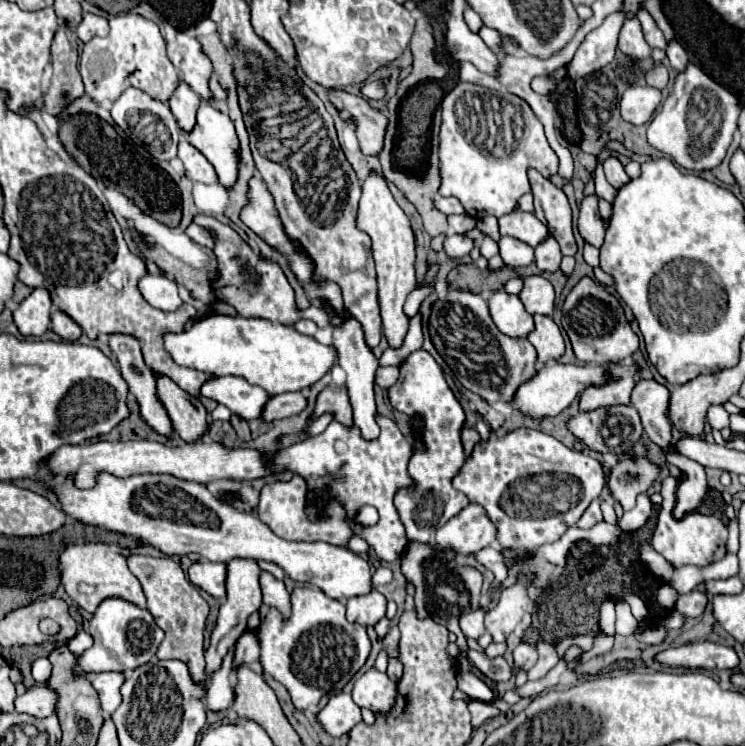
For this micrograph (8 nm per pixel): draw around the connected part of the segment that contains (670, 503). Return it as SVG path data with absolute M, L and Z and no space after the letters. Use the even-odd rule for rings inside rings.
M670 479L662 481L662 507L658 513L658 523L656 529L648 541L648 545L658 551L672 567L684 567L684 565L696 565L696 567L708 567L714 561L720 561L726 555L726 539L728 539L728 529L726 525L714 517L714 515L702 515L698 511L692 511L684 515L684 519L674 519L672 509L676 505L676 493L674 493L676 481L672 483Z

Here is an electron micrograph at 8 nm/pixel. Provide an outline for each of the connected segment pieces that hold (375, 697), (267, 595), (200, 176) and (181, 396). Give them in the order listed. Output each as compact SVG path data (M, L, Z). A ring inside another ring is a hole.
M376 669L366 671L360 679L356 679L352 697L358 707L366 707L372 713L388 713L396 701L398 683L392 681L386 673L378 673Z
M262 571L260 589L262 589L262 603L276 607L284 615L284 619L288 619L288 615L290 615L290 595L288 595L284 583L274 579L270 573Z
M180 139L180 143L178 143L178 159L184 163L188 179L192 179L196 183L208 183L208 185L218 183L218 175L216 175L214 167L210 165L210 161L186 139Z
M156 375L156 379L158 397L168 411L178 437L186 443L202 441L202 437L208 433L208 413L200 399L188 395L164 375Z

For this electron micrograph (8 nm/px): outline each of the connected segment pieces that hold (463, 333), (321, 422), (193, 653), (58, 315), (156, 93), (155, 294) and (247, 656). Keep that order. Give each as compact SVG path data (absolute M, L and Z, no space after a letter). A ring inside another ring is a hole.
M458 289L448 291L444 301L436 301L432 315L430 315L430 337L438 353L450 365L456 379L472 393L480 395L488 403L510 403L512 395L516 395L516 387L526 383L536 375L536 349L528 339L514 339L502 335L492 317L488 307L480 295L470 295Z
M322 415L322 417L318 417L318 419L306 429L306 433L308 433L308 435L320 435L320 433L328 427L330 421L332 421L332 415Z
M128 555L128 569L134 573L134 577L140 581L144 595L146 595L146 607L154 615L156 625L166 631L166 637L162 639L156 657L158 659L180 659L188 663L192 677L196 681L206 681L204 675L204 627L208 617L208 603L200 595L200 591L186 579L182 567L172 561L170 557L148 557L148 555Z
M52 307L52 331L56 335L60 335L64 341L78 341L78 337L82 335L82 329L60 309Z
M120 13L110 17L110 33L90 39L80 55L80 75L86 95L98 105L116 101L126 87L136 87L150 97L166 103L178 87L178 73L166 57L166 41L154 21L138 13Z
M146 275L140 279L138 283L140 293L144 295L144 299L162 311L176 311L182 305L182 299L178 295L178 287L176 281L168 279L166 275Z
M256 629L244 631L240 635L240 639L236 641L234 665L250 665L250 663L258 661L258 655L260 655L260 641L256 635Z

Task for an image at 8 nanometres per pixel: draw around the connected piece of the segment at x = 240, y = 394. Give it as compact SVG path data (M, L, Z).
M212 377L200 387L200 395L226 405L238 417L252 421L260 419L268 393L256 385L250 385L242 377Z

